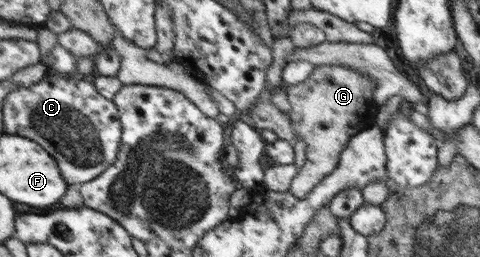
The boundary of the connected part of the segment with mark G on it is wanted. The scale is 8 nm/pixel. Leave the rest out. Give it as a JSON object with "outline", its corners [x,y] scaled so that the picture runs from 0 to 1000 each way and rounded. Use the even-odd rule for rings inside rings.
{"outline":[[[702,245],[656,257],[648,288],[617,331],[592,335],[613,518],[638,556],[638,626],[608,696],[604,747],[621,774],[633,774],[660,728],[671,696],[704,658],[713,588],[729,541],[779,486],[788,409],[775,377],[781,323],[769,292],[754,292],[731,261],[706,257]]]}

